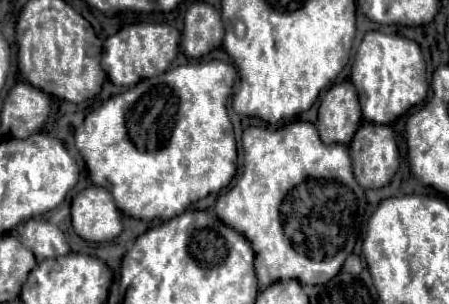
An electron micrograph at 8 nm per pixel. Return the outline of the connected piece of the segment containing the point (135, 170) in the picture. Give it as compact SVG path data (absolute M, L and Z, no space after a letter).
M207 60L171 68L161 76L141 80L137 86L111 96L97 110L89 112L85 124L75 134L93 184L107 188L117 208L139 220L169 220L179 216L189 204L211 192L225 188L237 170L237 146L233 124L227 114L227 100L235 84L235 66L221 60Z

